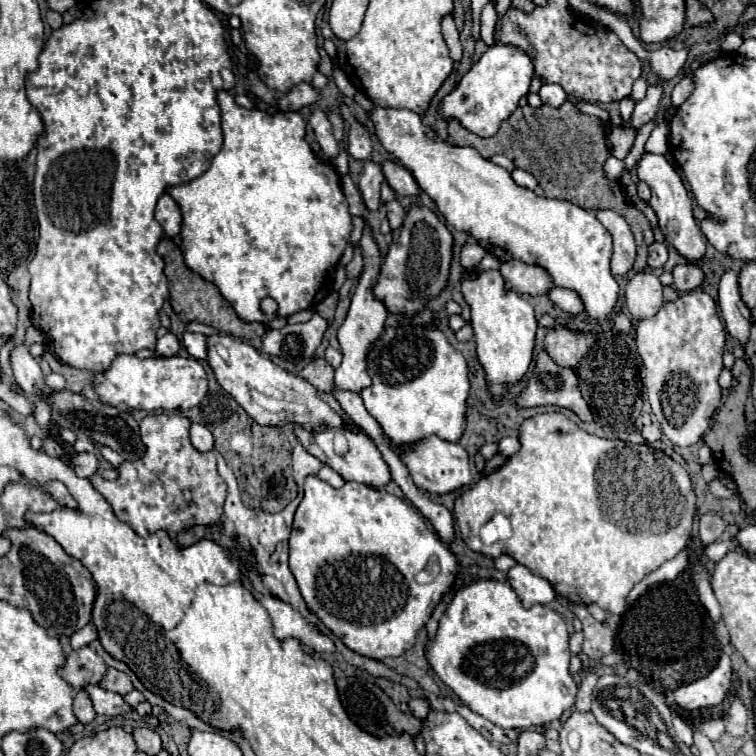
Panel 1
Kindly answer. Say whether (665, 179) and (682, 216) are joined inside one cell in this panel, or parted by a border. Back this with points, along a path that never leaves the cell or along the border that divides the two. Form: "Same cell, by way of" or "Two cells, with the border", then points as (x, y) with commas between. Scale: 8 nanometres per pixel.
Same cell, by way of (683, 195)

